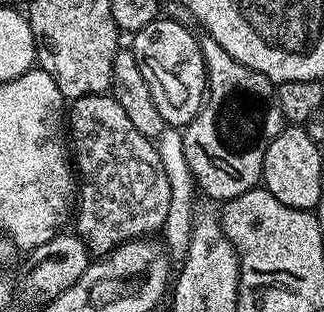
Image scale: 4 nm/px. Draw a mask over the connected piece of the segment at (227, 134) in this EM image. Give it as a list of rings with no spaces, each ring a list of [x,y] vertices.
[[[203,37],[200,45],[202,47],[202,55],[204,56],[204,64],[206,65],[206,85],[208,87],[208,93],[206,95],[206,101],[202,103],[202,111],[181,131],[183,136],[184,160],[187,161],[188,168],[191,170],[191,176],[194,178],[197,189],[201,193],[203,190],[210,198],[225,200],[227,198],[235,198],[244,192],[253,190],[261,183],[264,152],[268,152],[268,144],[272,144],[272,140],[276,140],[278,133],[283,130],[284,119],[278,107],[278,95],[276,93],[275,83],[269,82],[260,72],[256,72],[252,68],[240,64],[240,60],[232,60],[232,56],[228,56],[228,52],[224,52],[224,48],[220,48],[220,44],[216,44],[216,40]]]

